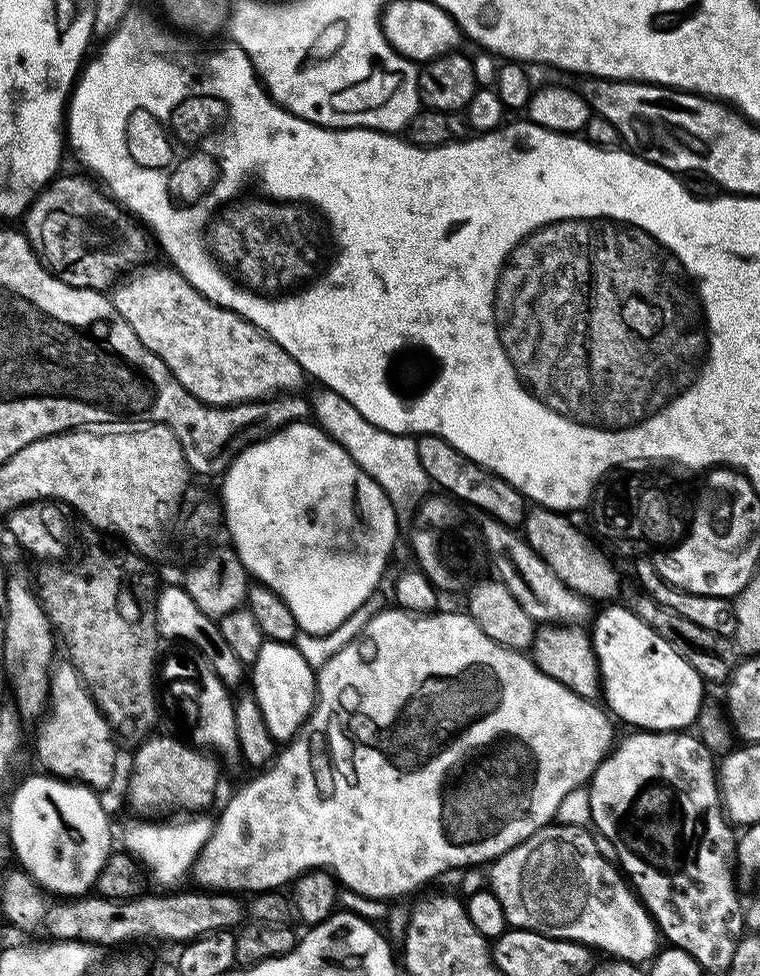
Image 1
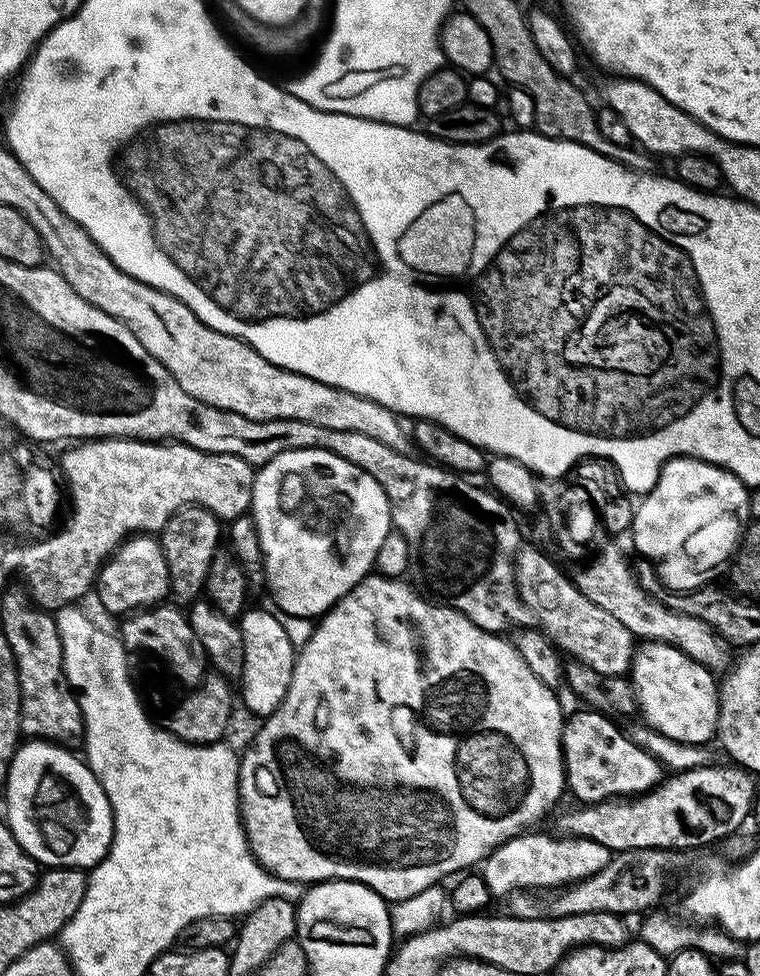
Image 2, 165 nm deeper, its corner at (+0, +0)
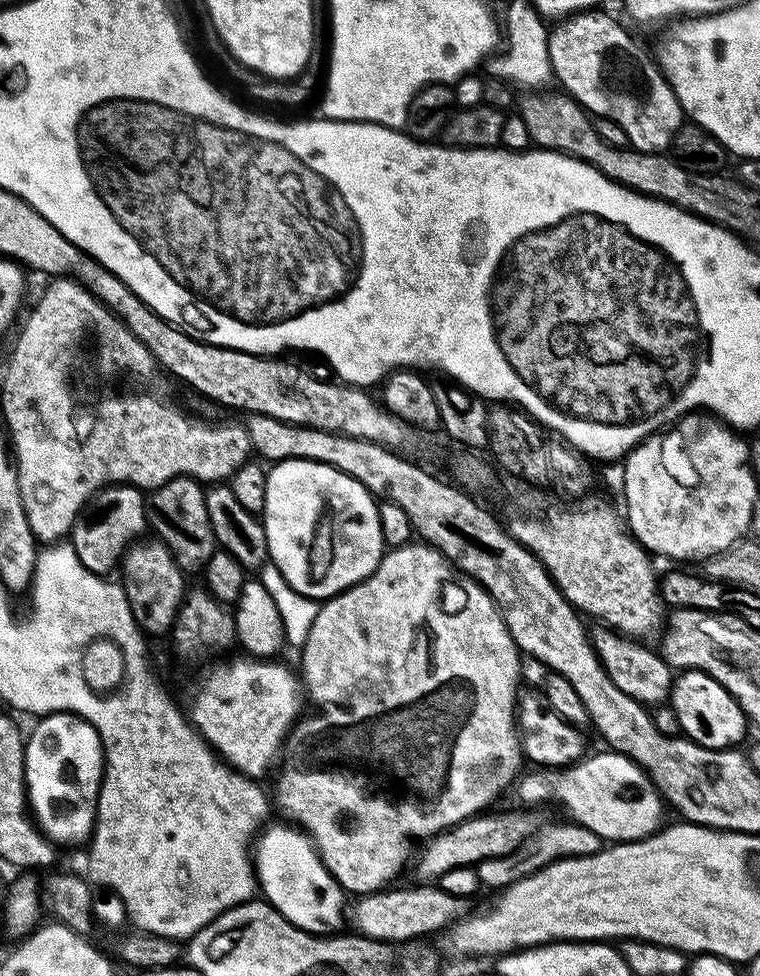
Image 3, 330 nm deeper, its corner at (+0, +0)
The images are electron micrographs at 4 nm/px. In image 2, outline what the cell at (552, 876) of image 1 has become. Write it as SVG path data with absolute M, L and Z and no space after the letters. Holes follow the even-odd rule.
M526 832L500 844L483 861L482 875L493 897L507 897L517 890L556 890L570 886L597 873L612 855L600 843L580 837L560 836L556 839L534 833Z

